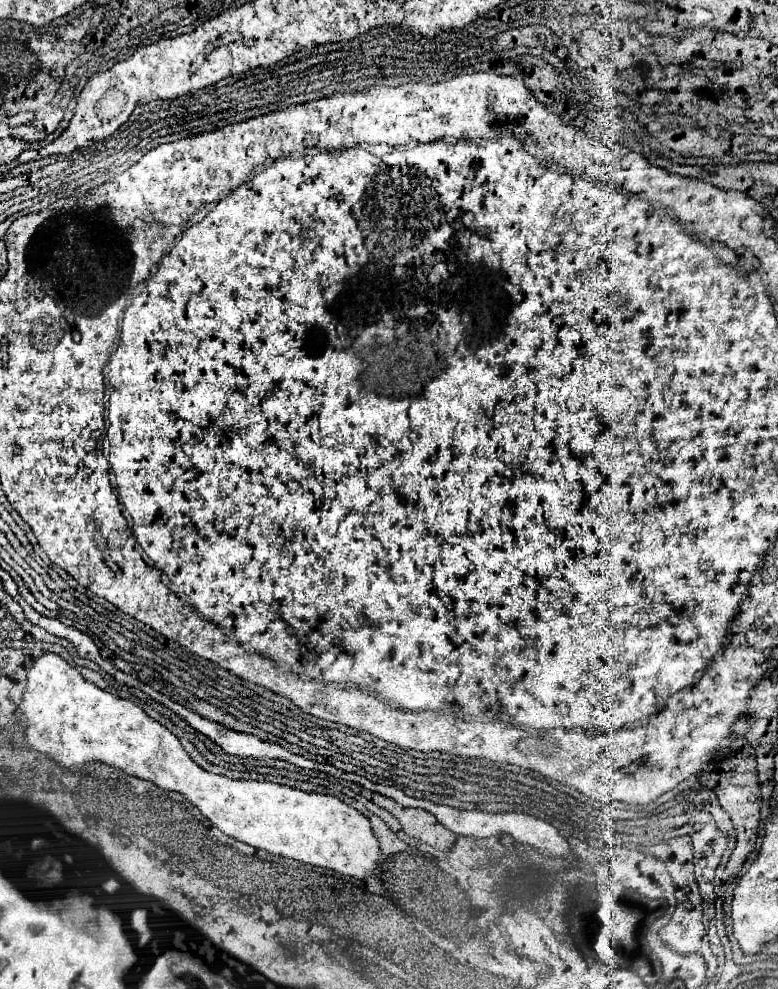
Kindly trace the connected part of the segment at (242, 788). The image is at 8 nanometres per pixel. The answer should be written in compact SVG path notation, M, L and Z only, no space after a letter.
M45 652L29 670L29 684L23 696L19 712L25 714L25 740L21 746L39 750L55 758L61 766L75 772L87 762L105 762L109 766L121 768L131 776L139 776L155 782L163 790L173 790L189 798L205 818L209 818L223 834L255 846L257 850L267 850L283 858L299 860L311 866L321 866L335 870L345 876L365 878L373 872L379 858L379 844L371 832L369 820L361 816L355 808L343 804L339 798L317 792L303 792L291 786L259 780L233 780L213 772L205 772L181 746L179 738L167 730L163 724L149 718L135 702L117 698L93 682L87 682L71 664L67 664L59 654Z

